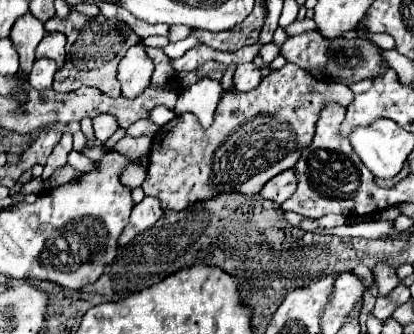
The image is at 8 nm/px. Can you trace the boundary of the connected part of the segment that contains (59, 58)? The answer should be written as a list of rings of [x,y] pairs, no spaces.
[[[46,33],[37,47],[37,57],[49,57],[57,63],[57,69],[63,67],[66,55],[66,37],[62,33]]]

